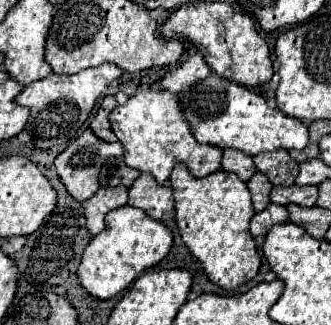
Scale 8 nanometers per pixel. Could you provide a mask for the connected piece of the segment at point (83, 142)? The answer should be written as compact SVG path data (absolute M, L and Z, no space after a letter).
M86 128L74 142L70 142L70 146L60 152L54 160L56 172L62 178L66 190L70 192L70 196L74 196L78 202L88 200L90 196L94 196L94 192L100 188L100 168L106 160L122 156L122 144L120 142L104 142L98 136L94 136L94 132L90 128Z

